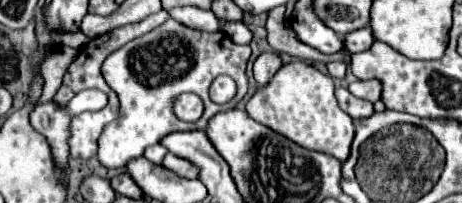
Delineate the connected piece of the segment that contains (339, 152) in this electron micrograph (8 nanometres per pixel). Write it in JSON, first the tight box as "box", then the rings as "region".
{"box":[246,61,354,161],"region":[[[292,61],[282,65],[278,73],[266,83],[266,87],[258,87],[256,93],[248,99],[246,111],[258,123],[282,133],[306,149],[334,155],[340,161],[346,161],[350,153],[354,123],[350,115],[346,115],[336,103],[332,77],[320,73],[310,63]]]}

